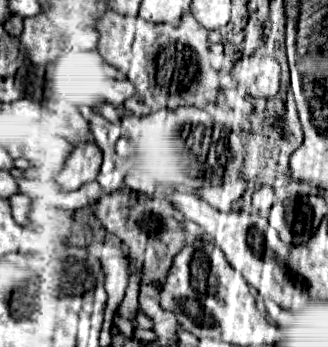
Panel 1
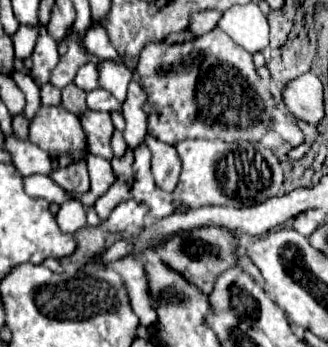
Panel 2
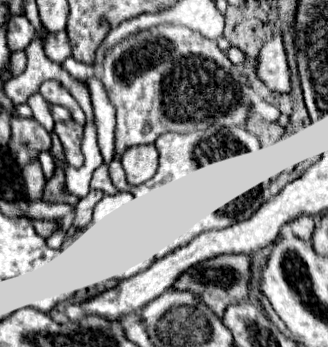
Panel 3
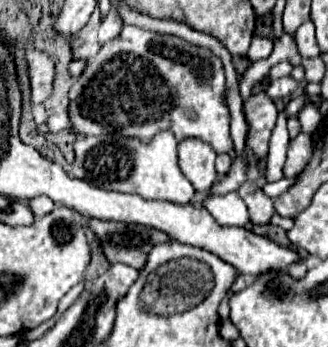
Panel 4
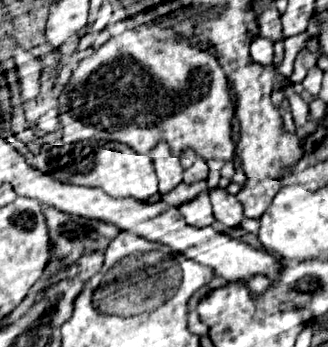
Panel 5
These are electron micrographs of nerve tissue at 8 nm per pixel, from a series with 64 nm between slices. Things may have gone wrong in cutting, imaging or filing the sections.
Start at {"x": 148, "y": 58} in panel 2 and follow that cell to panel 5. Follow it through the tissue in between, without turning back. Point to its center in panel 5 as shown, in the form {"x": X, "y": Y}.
{"x": 132, "y": 91}

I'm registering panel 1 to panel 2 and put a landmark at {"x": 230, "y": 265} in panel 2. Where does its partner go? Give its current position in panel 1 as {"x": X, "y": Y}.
{"x": 194, "y": 243}

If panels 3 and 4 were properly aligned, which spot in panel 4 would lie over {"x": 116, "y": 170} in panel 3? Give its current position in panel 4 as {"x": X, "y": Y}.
{"x": 220, "y": 160}

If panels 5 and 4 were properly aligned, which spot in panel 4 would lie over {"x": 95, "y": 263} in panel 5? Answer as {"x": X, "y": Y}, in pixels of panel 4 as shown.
{"x": 130, "y": 269}

